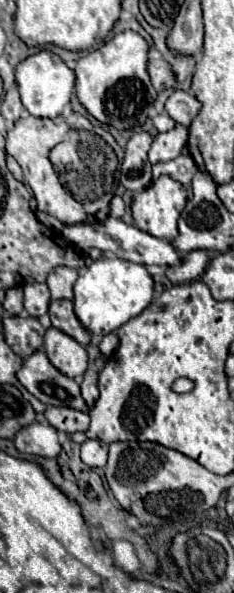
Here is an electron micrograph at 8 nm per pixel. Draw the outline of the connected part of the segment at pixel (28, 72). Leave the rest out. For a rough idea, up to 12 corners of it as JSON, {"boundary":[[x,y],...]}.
{"boundary":[[41,51],[17,65],[21,101],[55,119],[69,105],[75,73]]}

